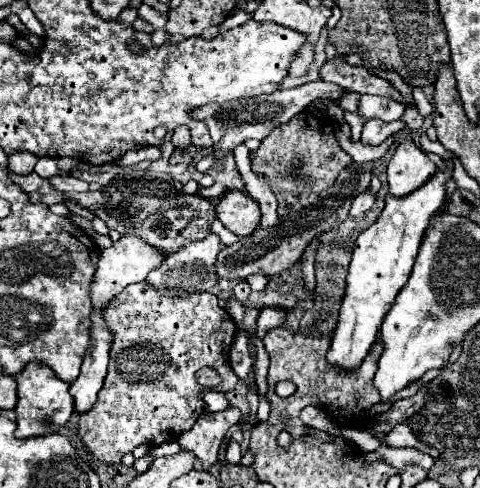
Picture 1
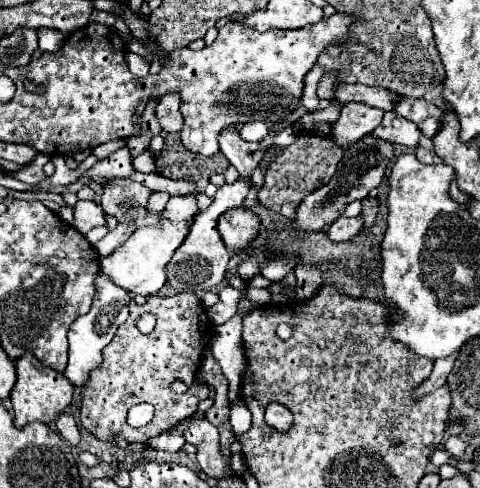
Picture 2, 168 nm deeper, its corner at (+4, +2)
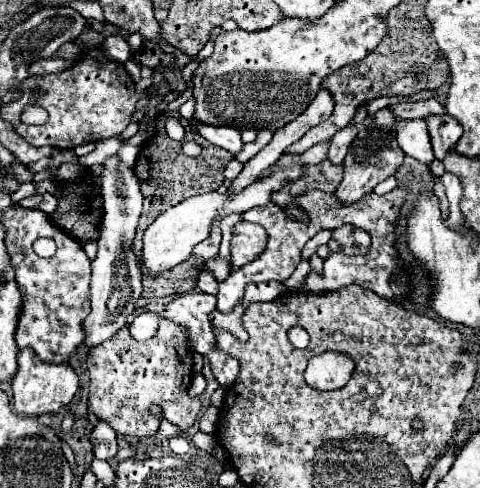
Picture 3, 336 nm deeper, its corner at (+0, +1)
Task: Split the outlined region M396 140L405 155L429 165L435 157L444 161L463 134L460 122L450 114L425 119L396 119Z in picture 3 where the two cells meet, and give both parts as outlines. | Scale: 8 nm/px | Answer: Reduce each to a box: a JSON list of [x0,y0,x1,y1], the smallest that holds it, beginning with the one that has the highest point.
[[425,114,463,161],[396,119,435,165]]

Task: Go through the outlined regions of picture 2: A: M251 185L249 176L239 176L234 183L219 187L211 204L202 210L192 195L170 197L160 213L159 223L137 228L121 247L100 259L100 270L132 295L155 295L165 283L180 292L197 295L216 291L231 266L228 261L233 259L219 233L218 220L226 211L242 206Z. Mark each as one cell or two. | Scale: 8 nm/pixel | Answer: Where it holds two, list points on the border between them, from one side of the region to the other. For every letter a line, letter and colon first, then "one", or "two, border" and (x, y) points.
A: two, border (199, 210), (192, 218), (185, 238), (165, 266), (167, 282)

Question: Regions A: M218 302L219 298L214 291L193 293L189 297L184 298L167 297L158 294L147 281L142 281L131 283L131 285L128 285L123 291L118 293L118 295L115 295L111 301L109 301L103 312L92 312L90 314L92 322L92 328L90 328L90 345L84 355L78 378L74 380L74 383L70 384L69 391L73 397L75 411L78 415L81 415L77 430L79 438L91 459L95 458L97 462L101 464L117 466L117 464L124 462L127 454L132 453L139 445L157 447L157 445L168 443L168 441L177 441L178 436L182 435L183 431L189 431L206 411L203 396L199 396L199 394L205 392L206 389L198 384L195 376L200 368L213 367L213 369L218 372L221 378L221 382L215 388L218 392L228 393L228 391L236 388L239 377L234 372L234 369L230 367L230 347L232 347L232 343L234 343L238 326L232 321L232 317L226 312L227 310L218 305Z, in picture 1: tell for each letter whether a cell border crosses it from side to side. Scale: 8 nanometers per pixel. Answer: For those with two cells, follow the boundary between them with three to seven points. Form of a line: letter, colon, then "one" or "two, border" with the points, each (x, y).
A: two, border (103, 312), (102, 317), (111, 336), (106, 373), (93, 406), (81, 416)

